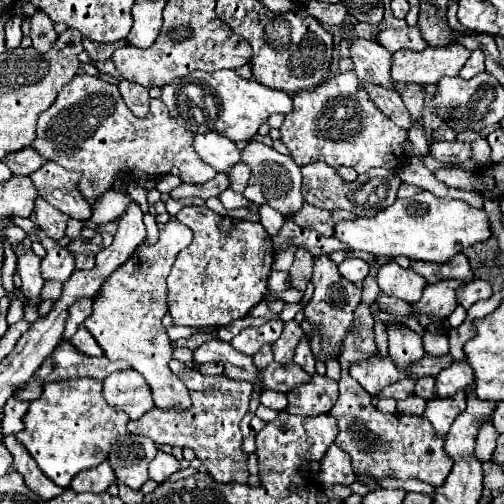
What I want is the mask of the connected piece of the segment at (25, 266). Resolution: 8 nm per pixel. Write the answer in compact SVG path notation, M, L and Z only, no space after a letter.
M17 243L15 255L17 255L17 273L23 281L21 293L29 299L29 303L39 305L39 293L45 283L41 277L41 271L39 271L41 259L31 249L23 247L23 243Z

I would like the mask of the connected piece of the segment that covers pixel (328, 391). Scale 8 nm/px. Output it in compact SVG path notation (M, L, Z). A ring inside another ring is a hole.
M313 375L309 383L289 393L287 411L293 415L329 413L337 399L337 383L329 377Z

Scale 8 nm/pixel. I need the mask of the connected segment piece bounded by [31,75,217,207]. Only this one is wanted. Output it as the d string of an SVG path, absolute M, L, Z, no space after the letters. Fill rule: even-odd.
M77 75L59 91L55 103L39 115L37 139L31 147L65 169L81 171L79 193L93 207L113 187L119 173L131 173L135 169L159 177L175 167L181 171L183 183L207 183L213 179L217 171L193 151L193 137L191 131L177 125L161 99L153 99L149 115L137 119L125 105L117 85L91 75Z

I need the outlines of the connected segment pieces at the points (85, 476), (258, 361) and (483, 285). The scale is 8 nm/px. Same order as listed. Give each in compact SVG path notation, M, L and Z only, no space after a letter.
M103 461L99 467L91 467L87 471L81 471L79 475L75 475L75 479L71 481L71 489L77 493L103 493L107 491L107 487L115 481L115 473L109 465L109 461Z
M267 345L267 347L261 347L261 351L257 351L255 355L253 355L253 359L255 359L255 365L257 367L265 367L267 363L271 363L273 361L273 353L271 353L271 345Z
M473 279L471 283L465 283L457 291L459 305L463 305L465 309L469 309L473 303L477 303L481 299L489 299L489 297L491 297L491 283L483 281L483 279Z

